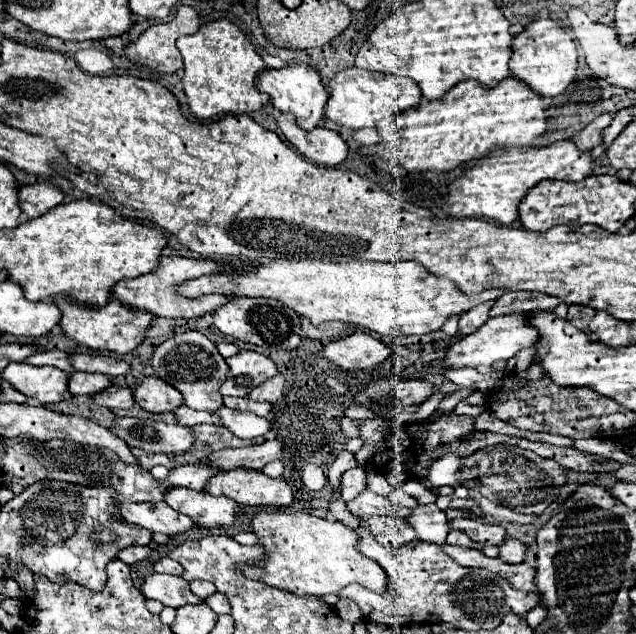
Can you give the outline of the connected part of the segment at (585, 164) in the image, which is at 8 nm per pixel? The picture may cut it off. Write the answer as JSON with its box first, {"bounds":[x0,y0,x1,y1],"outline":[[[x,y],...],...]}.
{"bounds":[444,139,594,225],"outline":[[[570,139],[556,141],[546,147],[514,147],[496,151],[468,169],[456,179],[452,193],[444,201],[444,213],[452,217],[480,217],[502,225],[512,225],[518,219],[522,197],[544,179],[582,181],[592,173],[594,159],[590,151],[580,151]]]}

